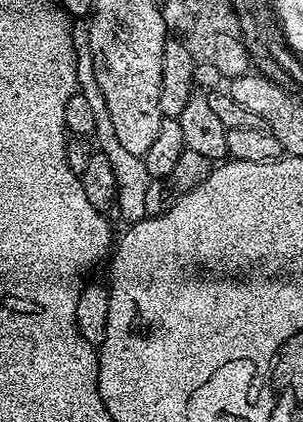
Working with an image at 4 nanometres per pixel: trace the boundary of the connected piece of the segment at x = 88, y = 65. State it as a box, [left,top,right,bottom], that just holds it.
[71,19,153,224]

